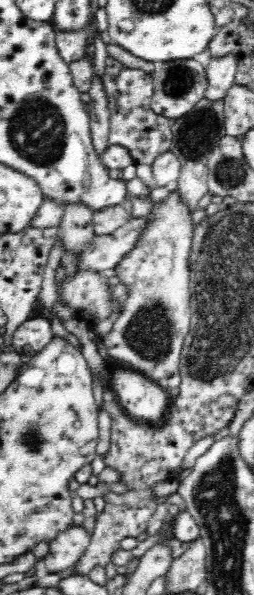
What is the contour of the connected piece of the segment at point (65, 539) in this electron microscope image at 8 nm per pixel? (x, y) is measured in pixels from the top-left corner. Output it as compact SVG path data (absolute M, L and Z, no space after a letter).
M73 526L49 542L49 551L41 558L48 572L53 574L73 566L81 558L89 540L90 536L81 526Z

